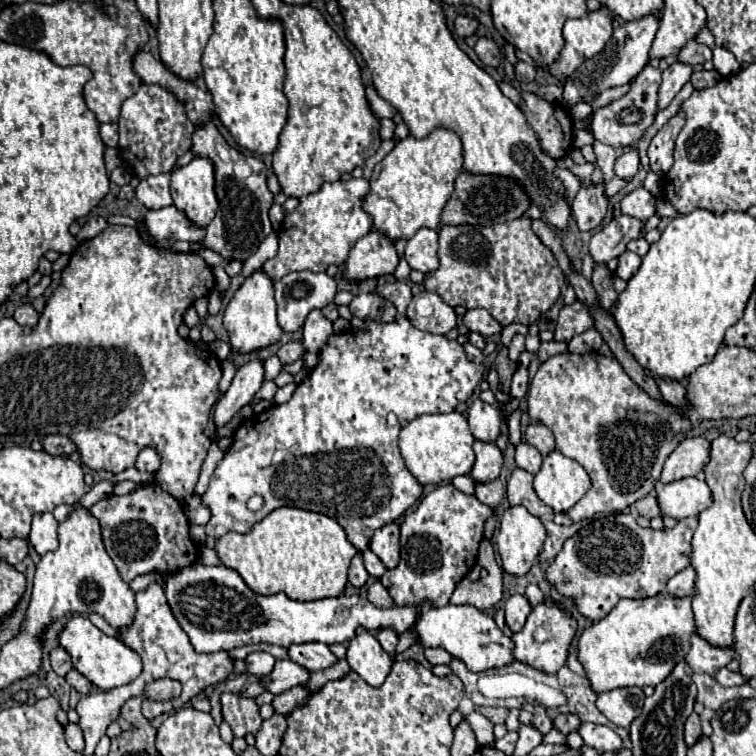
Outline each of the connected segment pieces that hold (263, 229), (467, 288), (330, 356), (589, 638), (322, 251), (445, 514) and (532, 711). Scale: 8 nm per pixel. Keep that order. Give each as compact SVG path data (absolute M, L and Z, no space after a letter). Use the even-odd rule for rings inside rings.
M204 123L194 129L192 133L192 153L196 157L208 157L214 165L214 191L218 197L218 211L212 223L206 227L204 239L198 243L204 249L212 249L220 253L222 257L232 257L234 261L246 261L258 245L266 239L266 235L272 231L272 223L268 219L268 209L272 205L272 193L266 187L266 167L260 159L252 155L242 155L234 147L226 143L226 139L220 135L214 123ZM244 159L250 167L252 173L246 179L236 179L234 175L234 165Z
M520 217L510 223L496 223L490 227L482 227L482 225L450 227L448 225L448 227L440 227L438 235L440 235L440 249L438 249L440 267L424 275L424 287L426 291L436 291L442 297L442 301L448 303L450 307L456 307L456 305L462 305L466 309L482 307L502 327L510 323L532 325L560 297L560 291L564 287L564 271L558 267L558 261L552 255L552 251L532 231L528 217Z
M404 281L384 283L378 287L378 293L396 303L396 321L366 323L366 331L332 335L324 351L320 351L318 365L310 371L310 379L298 385L288 403L272 405L238 427L232 447L216 465L210 485L202 495L202 505L212 513L206 523L206 535L218 539L230 531L248 533L254 523L262 521L268 513L288 505L336 519L344 527L348 541L358 551L366 551L376 529L396 521L418 501L422 485L400 457L400 429L420 415L454 411L458 403L464 403L474 393L486 367L472 363L458 341L420 331L408 321L406 307L412 299L412 291ZM252 495L264 497L264 507L260 511L250 511L246 507Z
M660 593L648 599L622 599L608 617L594 621L578 637L578 661L582 663L594 693L618 687L656 687L672 667L686 657L696 625L692 623L692 595L684 599Z
M348 179L322 183L322 187L300 199L298 207L284 219L280 231L280 249L274 259L268 259L260 269L278 281L292 271L310 269L314 273L326 271L328 265L342 265L358 239L370 233L372 219L362 211L362 197L368 193L366 179Z
M452 483L428 493L400 525L400 563L380 577L394 605L422 605L424 601L430 601L432 607L448 605L456 583L476 565L482 527L490 513L492 509L488 505L480 503L474 495L464 495Z
M524 703L520 707L520 721L524 725L532 725L532 727L540 729L542 735L546 735L554 727L546 709L542 705L534 705L534 703Z

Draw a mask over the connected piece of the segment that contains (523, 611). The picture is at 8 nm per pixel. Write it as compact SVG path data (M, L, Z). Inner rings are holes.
M510 595L510 599L506 601L506 625L516 633L524 627L528 613L532 611L528 599L524 595Z

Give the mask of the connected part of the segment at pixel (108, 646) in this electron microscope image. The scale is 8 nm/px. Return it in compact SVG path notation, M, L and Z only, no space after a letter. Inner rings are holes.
M74 615L64 631L60 633L60 645L70 653L74 667L88 679L92 681L98 689L114 689L120 685L130 683L142 673L142 661L136 651L132 651L128 645L124 645L116 637L104 635L98 627L90 623L88 617L84 615Z

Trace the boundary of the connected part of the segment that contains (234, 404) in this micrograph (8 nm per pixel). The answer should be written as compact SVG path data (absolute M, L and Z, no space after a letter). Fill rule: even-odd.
M250 361L238 369L230 389L220 397L214 409L214 425L224 427L252 397L258 393L264 381L262 361Z

